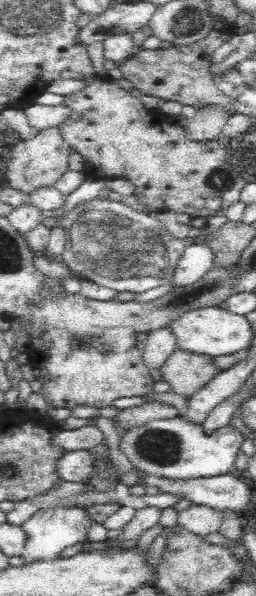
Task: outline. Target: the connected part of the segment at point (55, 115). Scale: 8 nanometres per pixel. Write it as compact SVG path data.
M34 103L27 104L22 108L28 125L35 133L60 127L71 116L71 109L64 103L55 106Z

